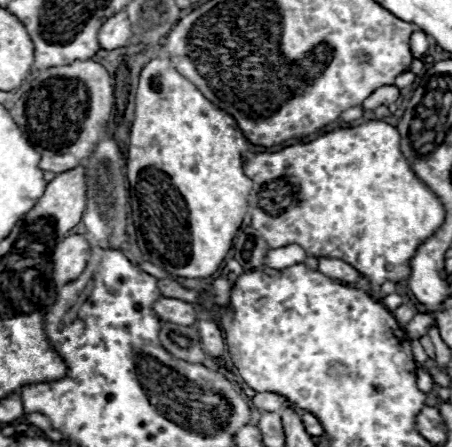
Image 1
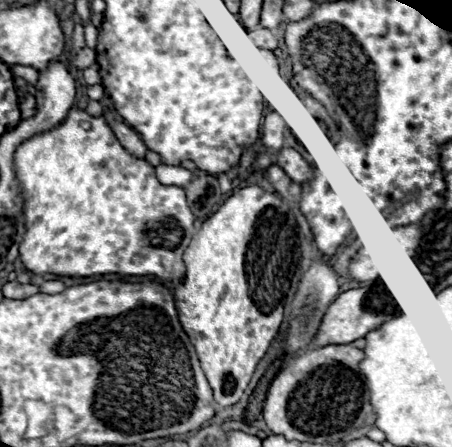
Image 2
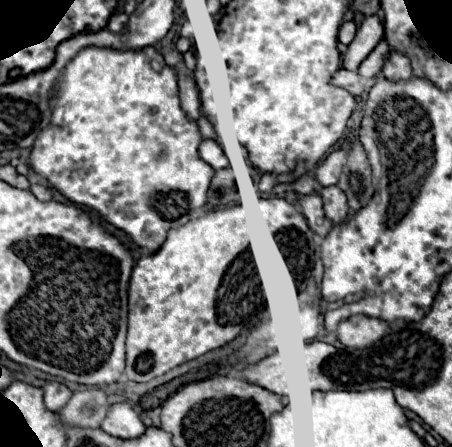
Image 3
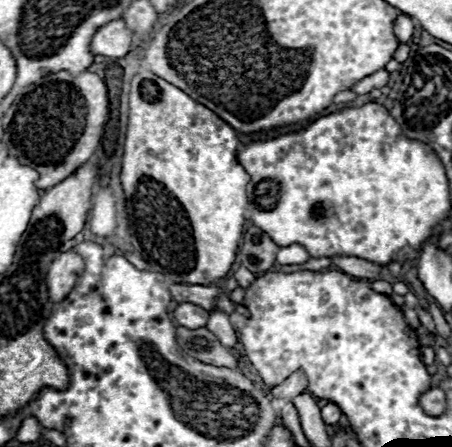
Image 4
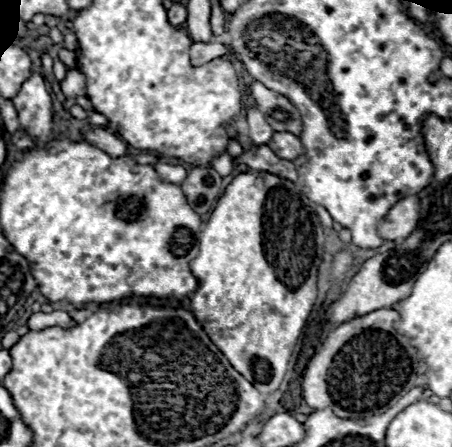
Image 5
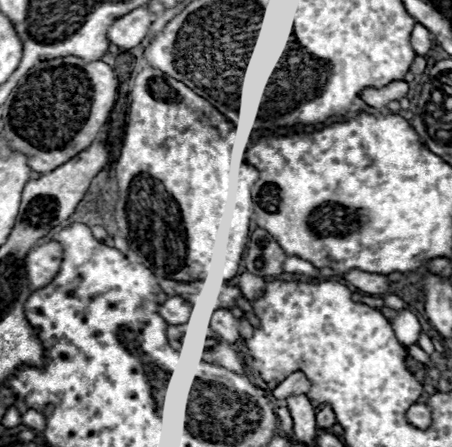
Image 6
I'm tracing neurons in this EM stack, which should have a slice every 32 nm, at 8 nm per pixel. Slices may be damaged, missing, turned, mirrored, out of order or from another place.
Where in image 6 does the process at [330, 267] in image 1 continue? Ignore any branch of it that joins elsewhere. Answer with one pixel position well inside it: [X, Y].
[373, 284]

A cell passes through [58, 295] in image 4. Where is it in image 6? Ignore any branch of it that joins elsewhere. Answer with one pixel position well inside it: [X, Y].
[42, 265]

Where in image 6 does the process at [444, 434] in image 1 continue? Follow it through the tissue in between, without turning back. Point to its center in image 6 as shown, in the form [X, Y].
[419, 414]

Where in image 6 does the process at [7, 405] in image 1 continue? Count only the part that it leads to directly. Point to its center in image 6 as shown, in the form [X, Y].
[12, 418]

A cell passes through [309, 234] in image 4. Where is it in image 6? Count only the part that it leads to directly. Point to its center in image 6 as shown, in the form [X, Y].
[412, 201]

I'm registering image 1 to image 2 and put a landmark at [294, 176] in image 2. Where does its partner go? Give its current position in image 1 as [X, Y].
[175, 302]

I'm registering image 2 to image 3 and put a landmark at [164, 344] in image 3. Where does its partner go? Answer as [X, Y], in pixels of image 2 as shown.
[233, 357]

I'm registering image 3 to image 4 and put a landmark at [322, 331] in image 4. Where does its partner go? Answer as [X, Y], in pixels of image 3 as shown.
[278, 82]

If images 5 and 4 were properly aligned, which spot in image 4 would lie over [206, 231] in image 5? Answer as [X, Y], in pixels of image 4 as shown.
[243, 211]

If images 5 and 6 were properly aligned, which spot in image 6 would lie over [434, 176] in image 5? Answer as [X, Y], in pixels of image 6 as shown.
[23, 311]

